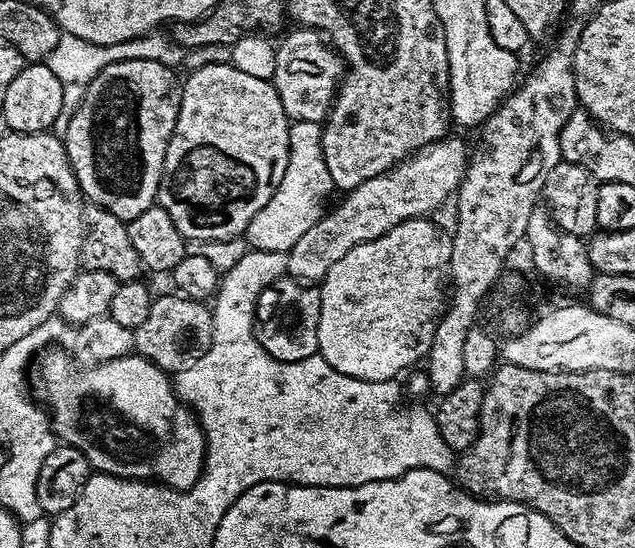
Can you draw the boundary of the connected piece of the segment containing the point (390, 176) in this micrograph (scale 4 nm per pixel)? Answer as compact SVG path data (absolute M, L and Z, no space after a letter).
M452 138L439 139L396 166L361 178L333 211L325 210L324 216L289 249L288 275L301 281L323 281L350 249L390 233L402 221L431 216L431 211L438 210L447 199L449 202L460 188L470 162L467 145Z

